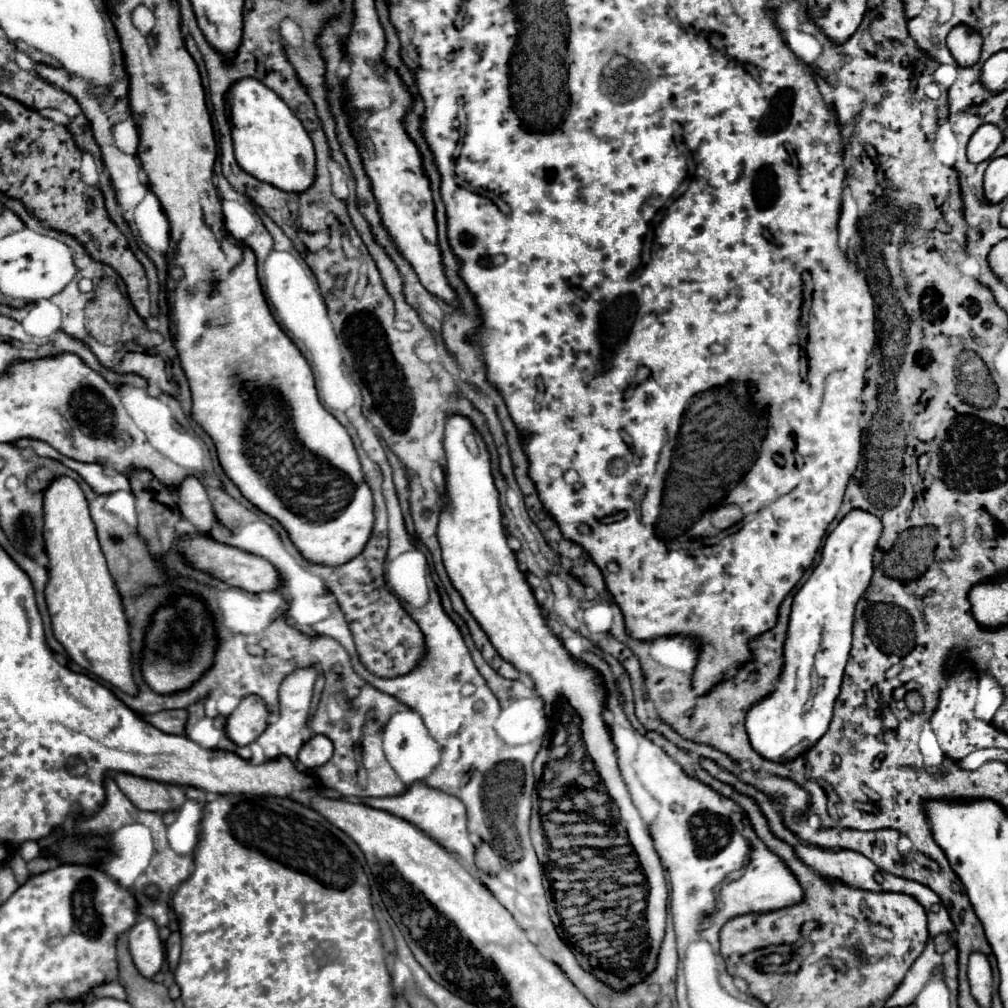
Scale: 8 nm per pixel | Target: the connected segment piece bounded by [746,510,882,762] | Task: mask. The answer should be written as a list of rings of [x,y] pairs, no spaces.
[[[850,510],[828,534],[818,566],[796,592],[778,688],[756,702],[746,716],[750,746],[754,746],[762,758],[770,762],[790,762],[810,750],[826,734],[850,654],[854,610],[870,584],[872,558],[880,534],[882,522],[878,516],[866,510]]]

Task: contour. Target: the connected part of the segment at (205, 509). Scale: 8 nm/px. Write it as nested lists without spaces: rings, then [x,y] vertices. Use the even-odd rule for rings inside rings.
[[[190,476],[178,486],[178,506],[180,506],[182,516],[200,534],[210,534],[212,526],[216,524],[216,514],[212,510],[208,494],[198,478]]]

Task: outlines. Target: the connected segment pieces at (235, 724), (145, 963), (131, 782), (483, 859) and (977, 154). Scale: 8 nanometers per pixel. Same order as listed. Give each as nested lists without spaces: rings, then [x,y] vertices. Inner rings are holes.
[[[246,696],[238,708],[226,718],[226,736],[236,746],[254,742],[268,726],[268,708],[258,696]]]
[[[142,918],[128,930],[128,948],[134,958],[134,966],[138,966],[142,976],[152,978],[160,970],[164,948],[158,936],[158,926],[152,918]]]
[[[118,772],[114,780],[118,788],[124,792],[124,796],[128,796],[130,802],[140,810],[168,812],[178,808],[186,800],[184,790],[176,784],[164,784],[126,772]]]
[[[482,842],[482,846],[476,850],[476,866],[486,872],[486,874],[492,874],[496,876],[500,870],[502,870],[502,864],[500,864],[500,858],[498,854],[492,850],[490,844]]]
[[[982,124],[968,142],[968,160],[970,162],[982,162],[988,160],[996,148],[1002,144],[1004,134],[994,124]]]

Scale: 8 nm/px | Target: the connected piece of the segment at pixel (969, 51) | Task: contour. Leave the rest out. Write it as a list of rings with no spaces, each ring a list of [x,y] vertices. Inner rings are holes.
[[[954,26],[948,34],[948,48],[960,66],[972,66],[982,52],[982,36],[970,26]]]

